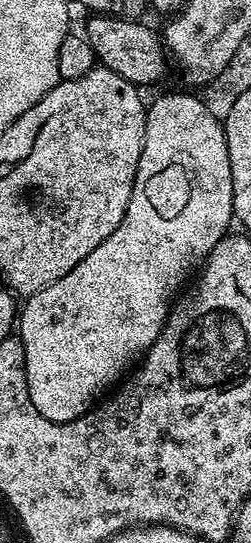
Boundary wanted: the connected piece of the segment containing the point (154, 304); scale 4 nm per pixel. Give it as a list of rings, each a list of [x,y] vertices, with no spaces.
[[[193,94],[159,95],[154,102],[150,101],[148,103],[145,111],[143,152],[139,156],[139,168],[135,172],[135,184],[131,188],[131,200],[127,204],[127,212],[119,224],[119,228],[115,228],[115,232],[111,232],[111,236],[107,236],[107,240],[103,240],[103,244],[99,244],[99,248],[95,248],[95,252],[91,252],[91,256],[83,256],[83,260],[79,260],[79,264],[75,264],[75,268],[71,268],[71,272],[67,272],[67,276],[55,280],[55,284],[43,288],[39,292],[28,295],[20,307],[19,337],[25,353],[27,392],[31,396],[31,404],[35,404],[38,414],[47,416],[47,420],[52,422],[70,422],[76,418],[81,418],[110,389],[108,386],[113,381],[116,383],[130,367],[140,363],[145,353],[155,344],[155,340],[167,320],[179,291],[190,281],[190,279],[188,280],[189,273],[193,269],[194,273],[204,263],[210,252],[215,248],[215,244],[219,244],[219,240],[230,233],[232,226],[229,225],[234,225],[234,222],[231,160],[227,152],[227,140],[225,139],[222,119],[218,115],[216,118],[209,111],[208,104],[200,102]]]

